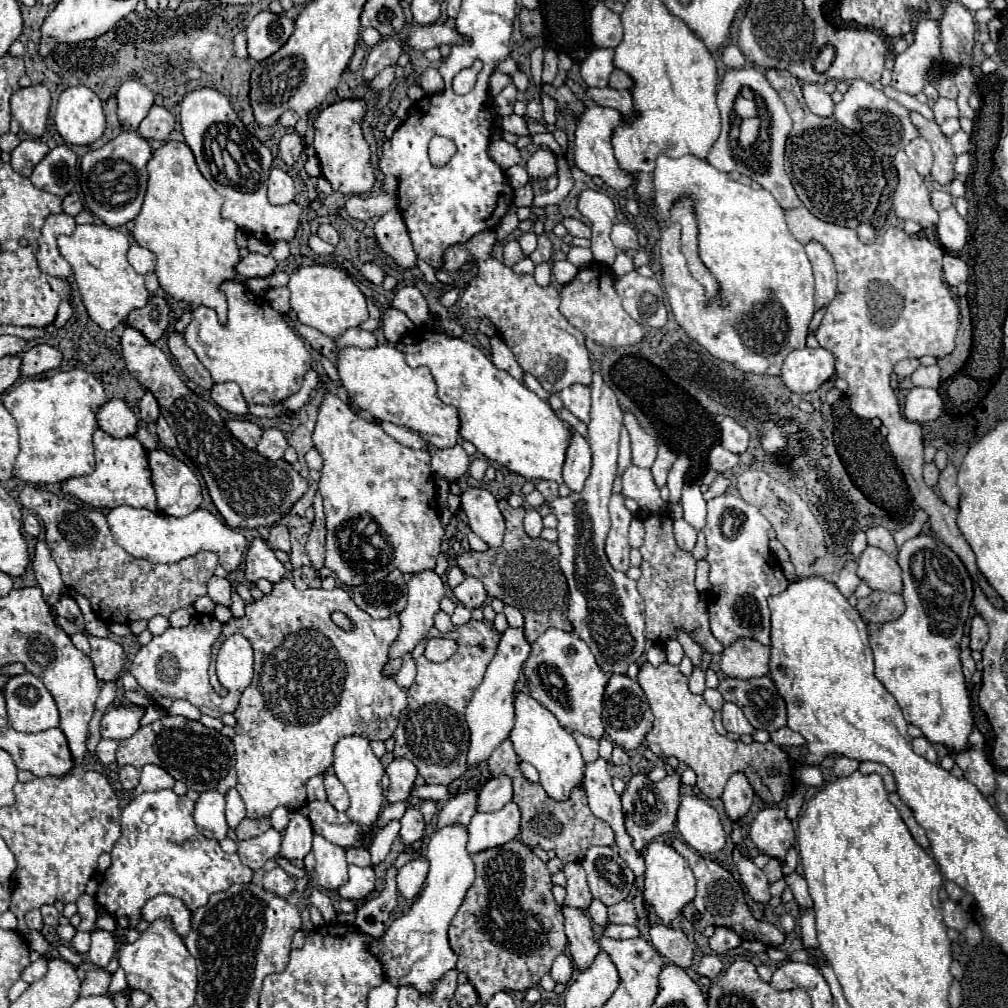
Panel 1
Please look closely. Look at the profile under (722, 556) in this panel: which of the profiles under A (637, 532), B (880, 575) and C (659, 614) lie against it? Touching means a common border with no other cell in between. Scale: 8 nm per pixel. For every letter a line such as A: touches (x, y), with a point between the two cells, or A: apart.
A: apart
B: apart
C: touches (709, 625)

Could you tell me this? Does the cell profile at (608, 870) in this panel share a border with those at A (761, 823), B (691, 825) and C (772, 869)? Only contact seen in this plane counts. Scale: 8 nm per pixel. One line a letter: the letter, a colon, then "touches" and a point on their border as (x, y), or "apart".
A: apart
B: apart
C: apart

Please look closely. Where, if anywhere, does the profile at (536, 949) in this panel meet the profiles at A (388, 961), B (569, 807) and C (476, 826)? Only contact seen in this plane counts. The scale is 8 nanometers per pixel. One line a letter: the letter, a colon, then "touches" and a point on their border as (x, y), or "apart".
A: touches (457, 911)
B: touches (525, 844)
C: touches (494, 846)

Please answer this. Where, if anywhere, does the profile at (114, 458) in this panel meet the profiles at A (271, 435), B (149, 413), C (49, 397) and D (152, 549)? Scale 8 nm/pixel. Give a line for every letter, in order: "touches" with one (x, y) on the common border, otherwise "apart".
A: apart
B: apart
C: touches (94, 461)
D: touches (131, 506)

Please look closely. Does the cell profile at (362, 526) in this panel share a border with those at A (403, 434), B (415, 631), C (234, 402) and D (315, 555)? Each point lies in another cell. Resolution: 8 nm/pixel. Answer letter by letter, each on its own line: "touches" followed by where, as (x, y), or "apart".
A: touches (400, 442)
B: touches (421, 571)
C: apart
D: touches (322, 509)

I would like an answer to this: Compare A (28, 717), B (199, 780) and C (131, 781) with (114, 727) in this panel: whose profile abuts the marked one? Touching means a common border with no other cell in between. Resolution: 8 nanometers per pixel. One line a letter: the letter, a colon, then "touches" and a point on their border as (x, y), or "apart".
A: apart
B: touches (131, 735)
C: apart

